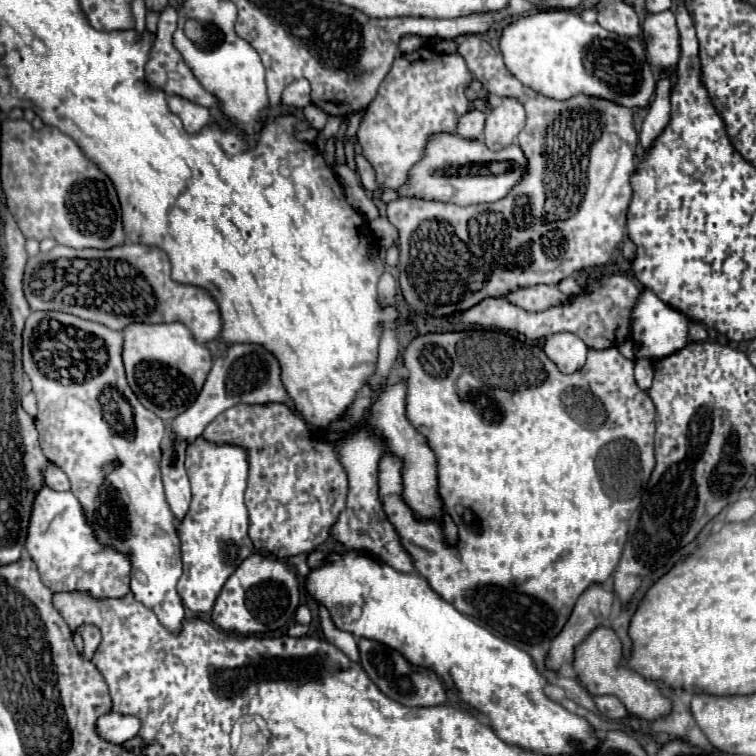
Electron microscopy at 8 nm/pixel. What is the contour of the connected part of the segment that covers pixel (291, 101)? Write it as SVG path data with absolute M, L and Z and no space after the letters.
M295 80L283 90L281 102L289 108L305 108L311 102L309 92L311 92L311 88L309 88L307 80Z

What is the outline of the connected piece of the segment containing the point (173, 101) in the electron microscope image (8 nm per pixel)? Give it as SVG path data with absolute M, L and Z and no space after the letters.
M169 96L169 110L177 114L189 134L199 132L209 122L209 110L179 96Z

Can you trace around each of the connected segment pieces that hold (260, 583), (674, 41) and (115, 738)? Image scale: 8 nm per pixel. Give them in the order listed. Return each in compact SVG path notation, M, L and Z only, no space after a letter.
M253 552L225 582L215 606L213 622L233 634L277 634L285 632L299 606L299 580L279 558Z
M671 10L647 14L641 24L647 44L647 56L659 70L673 70L679 60L679 32Z
M111 712L111 714L105 714L103 718L99 718L97 726L99 726L99 734L103 734L103 738L107 738L109 742L115 742L115 744L123 744L139 734L141 720L137 716L123 716L123 714Z

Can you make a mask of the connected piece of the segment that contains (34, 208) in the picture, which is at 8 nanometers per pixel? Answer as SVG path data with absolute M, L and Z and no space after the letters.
M5 120L1 124L1 186L7 198L7 208L17 220L25 238L45 240L55 238L71 248L111 248L125 242L121 226L121 206L111 178L91 162L77 142L53 126L33 130L27 120Z

